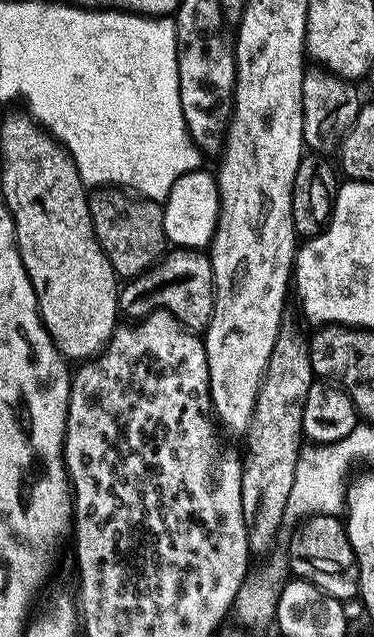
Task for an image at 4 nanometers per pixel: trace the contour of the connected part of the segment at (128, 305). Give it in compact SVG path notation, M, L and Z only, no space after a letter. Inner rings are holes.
M175 247L167 251L149 271L121 285L118 294L119 313L132 311L134 304L142 304L143 313L146 314L155 310L171 312L184 329L194 334L201 333L210 325L214 313L214 275L209 255L192 248Z

